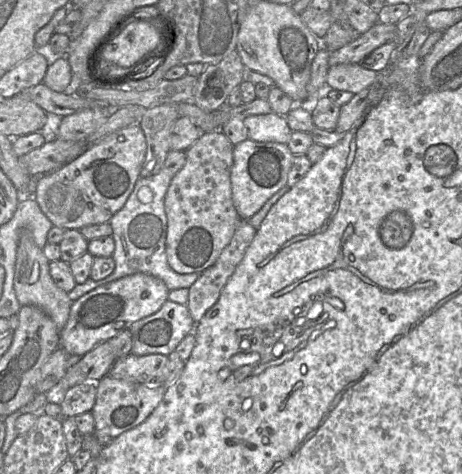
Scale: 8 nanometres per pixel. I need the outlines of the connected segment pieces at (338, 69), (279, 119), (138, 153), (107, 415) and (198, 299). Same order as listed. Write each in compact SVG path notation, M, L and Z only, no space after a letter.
M338 64L329 66L327 88L357 94L372 86L379 73L366 69L362 64Z
M274 112L249 116L243 122L247 127L249 139L253 141L287 144L291 138L292 130L286 117Z
M139 124L115 131L90 146L74 161L38 178L34 199L51 223L65 230L109 223L112 216L123 208L140 178L146 152L147 141Z
M105 375L97 382L97 393L91 410L95 420L95 436L102 446L107 446L120 434L143 423L162 401L166 387L144 385Z
M240 221L235 233L214 265L204 270L189 288L186 304L195 323L212 308L220 298L222 290L242 261L257 230L247 221Z

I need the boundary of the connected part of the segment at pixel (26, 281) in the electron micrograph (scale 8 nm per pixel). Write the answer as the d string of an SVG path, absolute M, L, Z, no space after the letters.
M22 229L18 242L14 275L16 297L21 306L30 305L42 309L61 331L68 320L73 302L68 293L60 289L53 281L49 264L50 261L45 256L43 249L35 244L32 234L27 229Z

